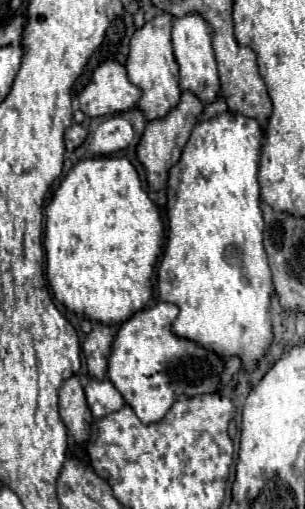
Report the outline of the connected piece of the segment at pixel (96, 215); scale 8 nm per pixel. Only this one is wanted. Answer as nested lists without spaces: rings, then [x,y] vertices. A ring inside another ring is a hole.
[[[96,156],[80,160],[46,206],[44,249],[46,278],[56,300],[90,322],[120,324],[152,298],[152,274],[164,244],[164,222],[158,206],[142,190],[136,168],[126,158]]]

